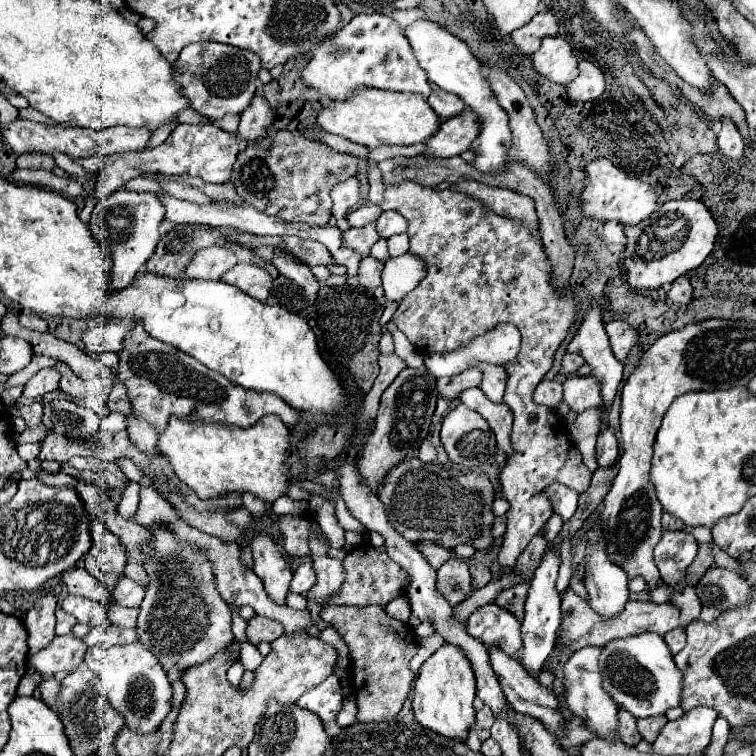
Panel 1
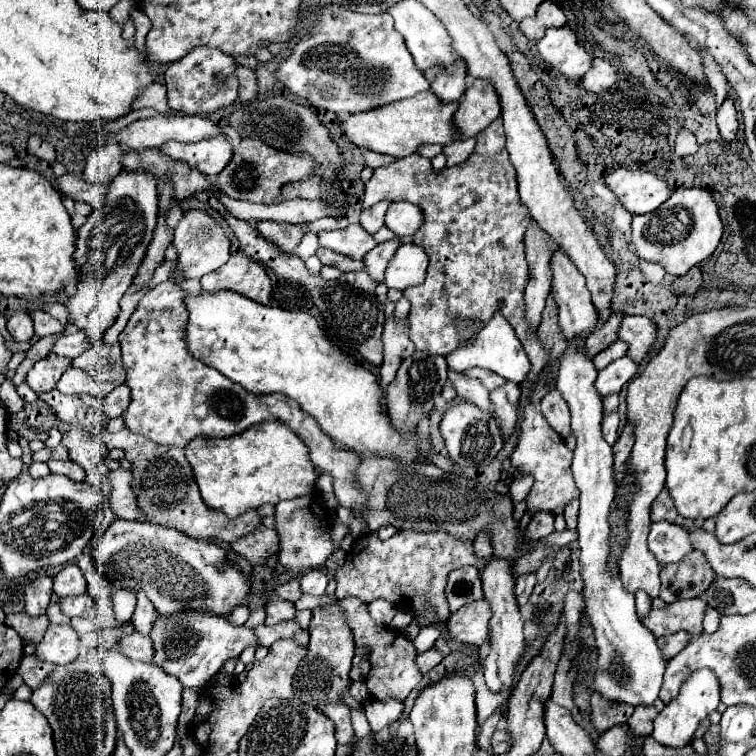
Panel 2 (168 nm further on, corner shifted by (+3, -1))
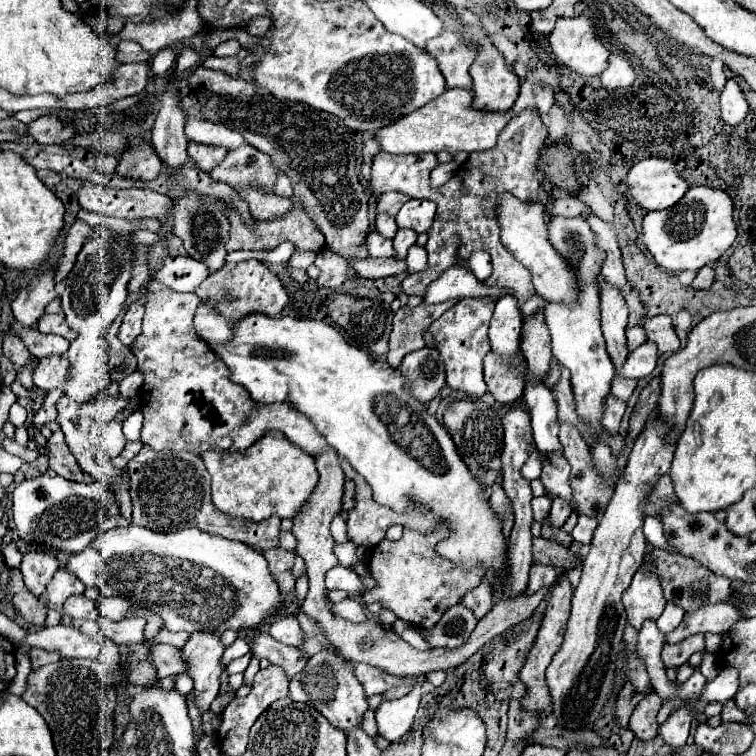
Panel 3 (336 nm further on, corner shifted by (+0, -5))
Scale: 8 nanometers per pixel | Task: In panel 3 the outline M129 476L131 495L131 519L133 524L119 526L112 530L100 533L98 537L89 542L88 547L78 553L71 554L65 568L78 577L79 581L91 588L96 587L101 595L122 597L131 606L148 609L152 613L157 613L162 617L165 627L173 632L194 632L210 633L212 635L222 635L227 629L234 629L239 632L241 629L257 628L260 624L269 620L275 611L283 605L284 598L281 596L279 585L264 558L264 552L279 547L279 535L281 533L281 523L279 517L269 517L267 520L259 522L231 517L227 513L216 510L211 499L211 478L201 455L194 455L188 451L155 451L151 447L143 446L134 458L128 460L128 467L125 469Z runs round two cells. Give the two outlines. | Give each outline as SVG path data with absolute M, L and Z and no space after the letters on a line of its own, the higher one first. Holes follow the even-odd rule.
M143 446L138 455L128 460L125 470L129 476L133 524L160 533L175 533L197 527L210 535L250 544L261 553L279 547L279 517L256 522L231 517L216 510L211 499L211 478L201 455L188 451L155 451Z
M136 524L119 526L100 533L84 550L71 554L65 568L84 586L96 587L101 595L122 597L133 608L157 613L165 627L173 632L204 632L220 637L227 629L239 632L257 628L268 621L284 601L263 553L250 544L210 535L197 527L160 533Z

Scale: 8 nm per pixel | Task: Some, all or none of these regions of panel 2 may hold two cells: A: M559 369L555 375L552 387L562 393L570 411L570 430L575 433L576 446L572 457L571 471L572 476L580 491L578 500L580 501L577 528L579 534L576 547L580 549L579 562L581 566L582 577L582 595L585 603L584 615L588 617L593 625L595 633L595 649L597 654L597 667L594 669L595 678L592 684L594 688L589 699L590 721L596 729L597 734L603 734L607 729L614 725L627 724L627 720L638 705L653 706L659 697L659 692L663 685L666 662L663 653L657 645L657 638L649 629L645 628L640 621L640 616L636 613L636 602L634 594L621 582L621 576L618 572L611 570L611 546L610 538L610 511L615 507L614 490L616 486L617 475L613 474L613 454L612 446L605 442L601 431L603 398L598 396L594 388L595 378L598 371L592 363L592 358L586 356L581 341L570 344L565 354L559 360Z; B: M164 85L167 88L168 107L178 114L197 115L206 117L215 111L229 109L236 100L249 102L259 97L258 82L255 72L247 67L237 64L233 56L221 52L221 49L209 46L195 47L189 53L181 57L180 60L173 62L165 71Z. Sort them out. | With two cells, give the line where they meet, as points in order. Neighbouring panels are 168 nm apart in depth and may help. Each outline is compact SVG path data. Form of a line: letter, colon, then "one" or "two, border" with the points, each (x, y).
A: two, border (593, 691), (606, 700), (625, 702), (634, 707)
B: two, border (238, 65), (235, 72), (239, 84), (237, 90), (238, 99)

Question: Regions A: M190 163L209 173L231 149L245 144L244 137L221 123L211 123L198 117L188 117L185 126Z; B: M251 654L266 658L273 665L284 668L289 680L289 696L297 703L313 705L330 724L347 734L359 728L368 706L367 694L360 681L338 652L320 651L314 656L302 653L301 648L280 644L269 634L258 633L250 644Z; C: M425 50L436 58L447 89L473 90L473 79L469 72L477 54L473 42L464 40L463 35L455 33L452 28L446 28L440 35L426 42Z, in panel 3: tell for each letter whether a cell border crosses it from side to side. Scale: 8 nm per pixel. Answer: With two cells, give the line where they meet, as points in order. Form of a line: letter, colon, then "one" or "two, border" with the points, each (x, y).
A: two, border (189, 141), (193, 140), (203, 144), (220, 145), (229, 149)
B: two, border (310, 656), (302, 670), (289, 680)
C: one

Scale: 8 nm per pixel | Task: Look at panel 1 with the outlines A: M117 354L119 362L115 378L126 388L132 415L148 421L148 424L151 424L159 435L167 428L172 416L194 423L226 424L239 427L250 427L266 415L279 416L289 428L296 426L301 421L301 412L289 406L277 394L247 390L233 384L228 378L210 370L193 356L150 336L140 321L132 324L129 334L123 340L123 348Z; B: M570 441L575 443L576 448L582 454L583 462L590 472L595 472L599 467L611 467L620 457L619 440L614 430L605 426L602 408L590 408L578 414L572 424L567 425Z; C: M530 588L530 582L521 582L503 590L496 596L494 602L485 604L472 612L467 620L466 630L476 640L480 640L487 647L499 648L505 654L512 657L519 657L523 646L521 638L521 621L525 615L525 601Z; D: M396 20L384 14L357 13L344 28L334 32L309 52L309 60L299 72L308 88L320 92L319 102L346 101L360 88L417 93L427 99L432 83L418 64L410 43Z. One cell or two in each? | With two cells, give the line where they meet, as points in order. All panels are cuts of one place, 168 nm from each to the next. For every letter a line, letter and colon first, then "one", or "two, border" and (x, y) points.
A: one
B: two, border (604, 424), (597, 434), (594, 447), (596, 463), (599, 466)
C: two, border (494, 601), (496, 604), (507, 609), (520, 621)
D: one

